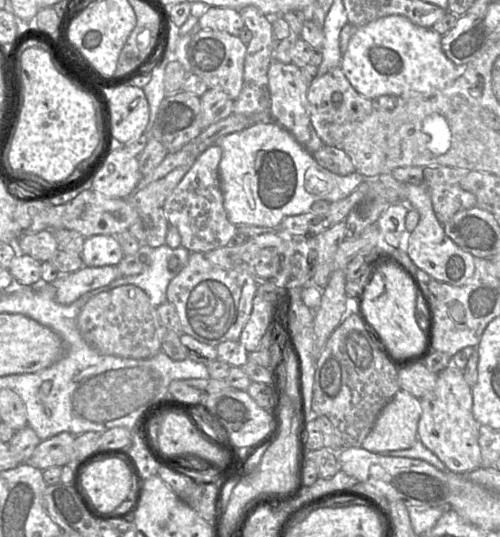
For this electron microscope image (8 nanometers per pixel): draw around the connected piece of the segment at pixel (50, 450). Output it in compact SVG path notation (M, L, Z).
M63 432L47 440L43 440L34 450L26 463L44 470L49 467L63 467L74 463L74 439L75 436Z

